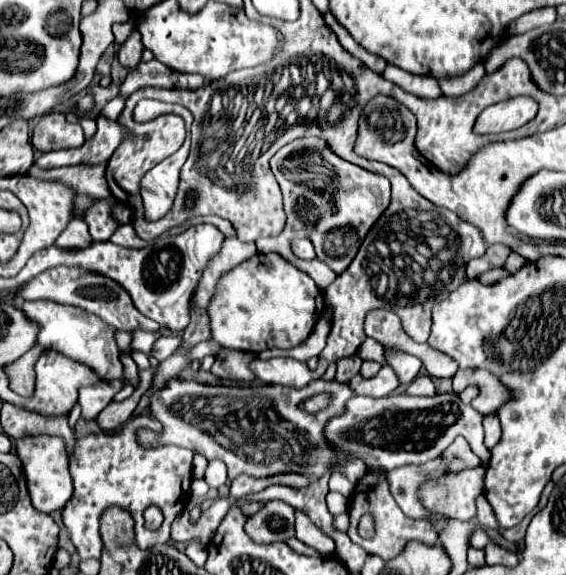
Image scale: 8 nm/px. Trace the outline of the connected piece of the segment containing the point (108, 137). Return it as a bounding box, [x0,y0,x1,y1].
[35,117,125,169]

